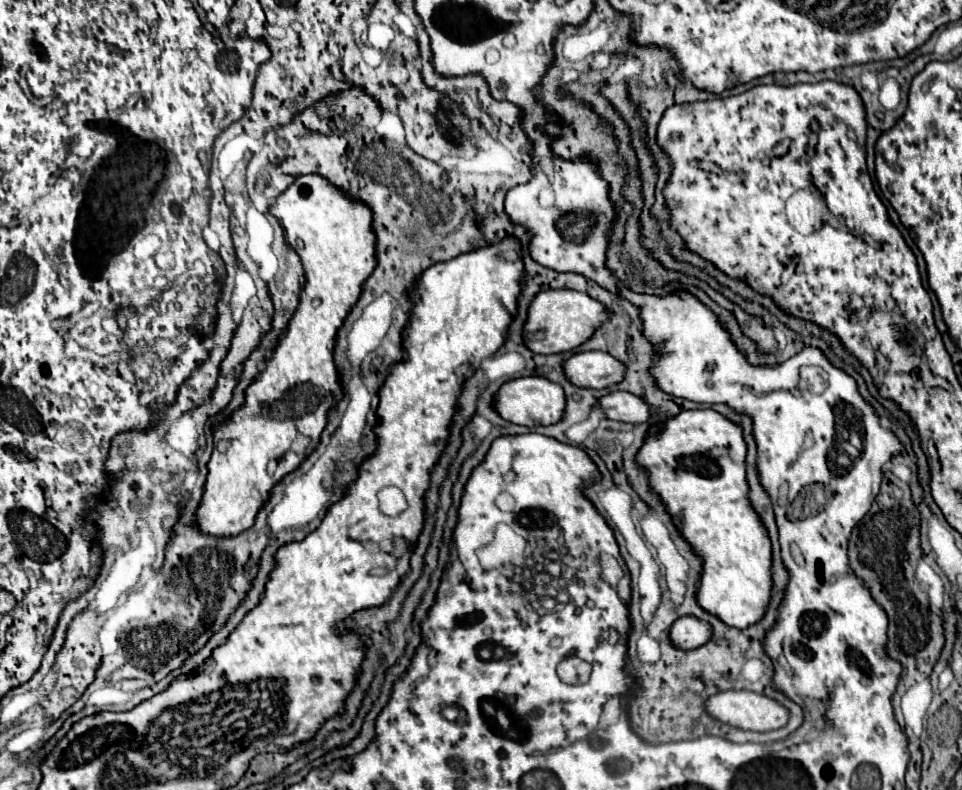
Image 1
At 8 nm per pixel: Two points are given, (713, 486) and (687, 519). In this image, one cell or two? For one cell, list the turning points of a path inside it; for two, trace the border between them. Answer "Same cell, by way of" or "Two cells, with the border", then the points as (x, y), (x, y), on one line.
Same cell, by way of (707, 505)

